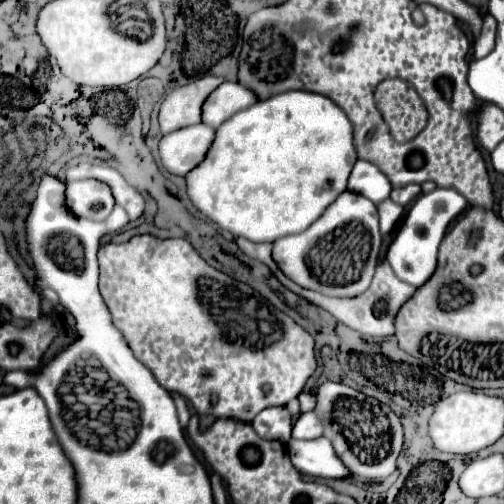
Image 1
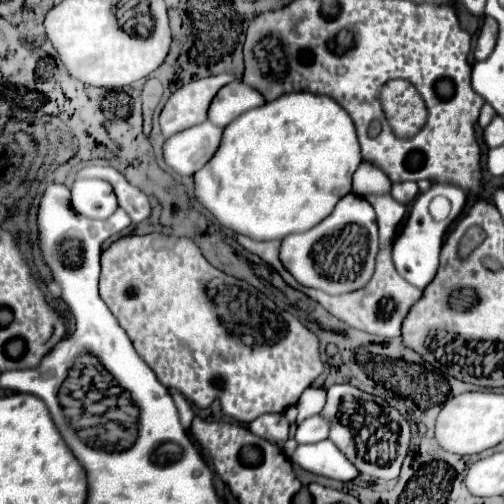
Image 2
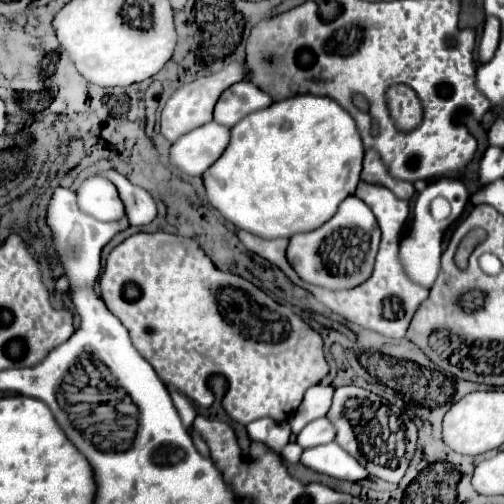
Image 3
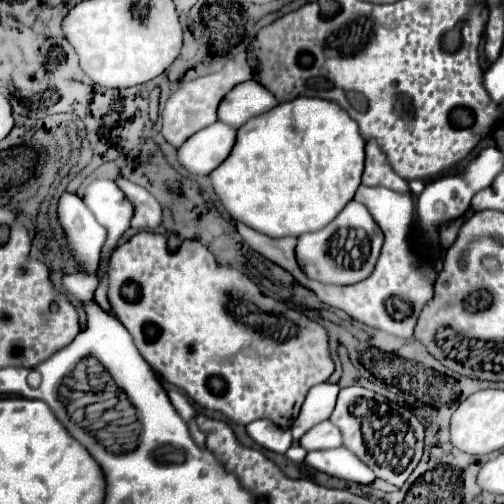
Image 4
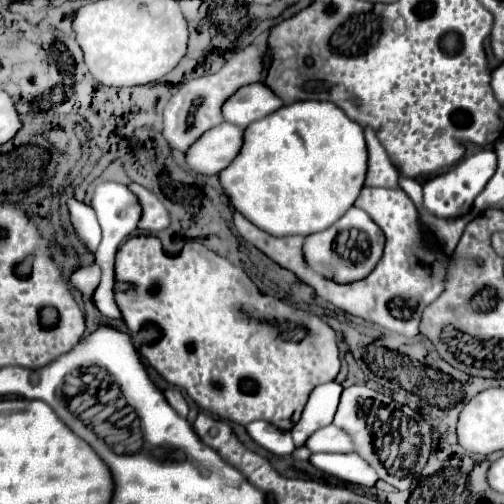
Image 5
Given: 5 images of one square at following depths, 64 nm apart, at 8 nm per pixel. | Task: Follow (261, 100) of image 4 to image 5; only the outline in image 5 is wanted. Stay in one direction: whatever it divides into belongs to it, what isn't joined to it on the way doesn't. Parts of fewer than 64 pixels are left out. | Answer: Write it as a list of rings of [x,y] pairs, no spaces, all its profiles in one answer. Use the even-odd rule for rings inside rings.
[[[250,84],[240,88],[226,104],[222,106],[224,120],[236,126],[246,128],[248,124],[276,112],[284,102],[266,86],[266,84]]]

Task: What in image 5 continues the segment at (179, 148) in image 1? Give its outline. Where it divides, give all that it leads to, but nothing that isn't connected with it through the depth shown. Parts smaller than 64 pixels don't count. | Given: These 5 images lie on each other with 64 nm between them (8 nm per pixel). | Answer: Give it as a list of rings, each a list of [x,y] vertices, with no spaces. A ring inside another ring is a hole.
[[[228,122],[208,130],[186,152],[188,166],[198,174],[220,174],[220,170],[228,168],[228,164],[232,164],[232,160],[238,156],[242,148],[242,136],[244,128],[236,128]]]

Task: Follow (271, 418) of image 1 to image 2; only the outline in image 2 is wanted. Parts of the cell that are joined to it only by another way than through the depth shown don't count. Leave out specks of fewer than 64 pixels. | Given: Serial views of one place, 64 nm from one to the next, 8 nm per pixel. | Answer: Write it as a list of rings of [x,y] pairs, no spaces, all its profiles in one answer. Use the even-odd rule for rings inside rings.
[[[264,414],[264,416],[256,418],[254,422],[250,422],[248,430],[252,430],[252,434],[266,438],[268,442],[272,442],[276,446],[282,446],[288,440],[290,424],[284,414]]]

